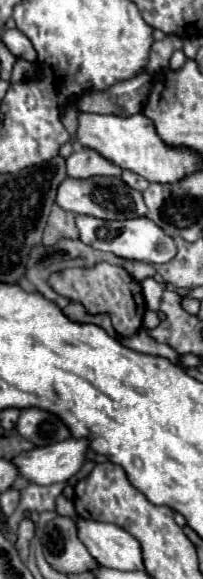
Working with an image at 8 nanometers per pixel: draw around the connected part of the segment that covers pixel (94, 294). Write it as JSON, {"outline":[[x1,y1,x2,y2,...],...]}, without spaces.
{"outline":[[101,262,93,268,67,268,61,272,53,272,49,276,49,286,61,296,79,300,91,314,107,312,113,320,113,328,117,330,117,334,125,338,133,336,141,328,143,314,147,310,141,284,135,278,131,278,121,266]]}

